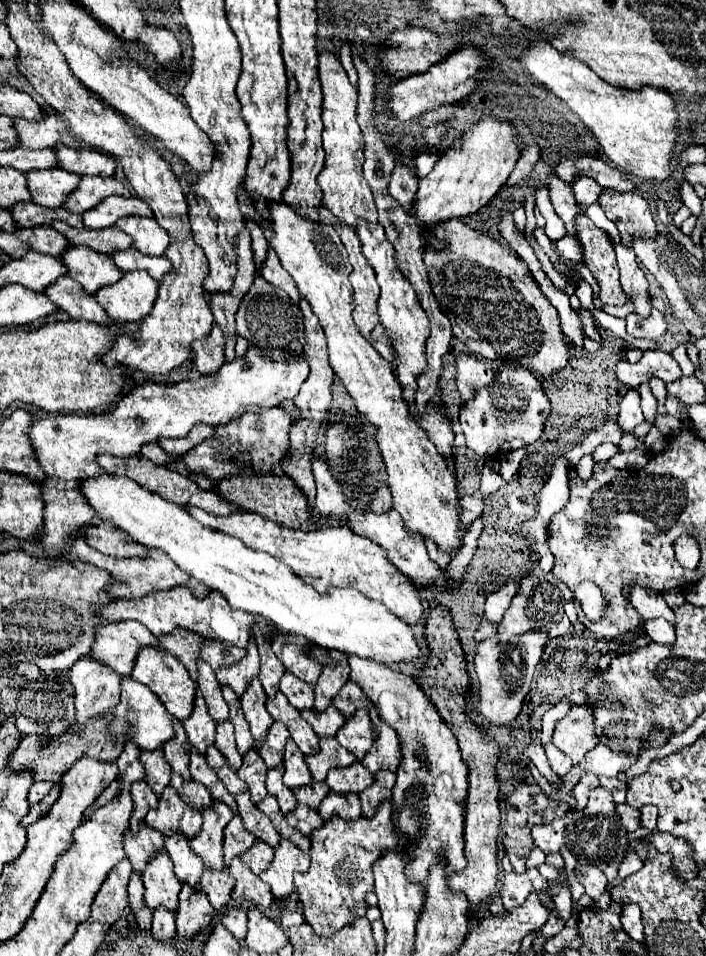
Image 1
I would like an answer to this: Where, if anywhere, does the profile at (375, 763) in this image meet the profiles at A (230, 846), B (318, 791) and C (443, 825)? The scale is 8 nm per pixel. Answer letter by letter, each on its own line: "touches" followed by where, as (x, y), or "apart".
A: apart
B: apart
C: touches (395, 732)

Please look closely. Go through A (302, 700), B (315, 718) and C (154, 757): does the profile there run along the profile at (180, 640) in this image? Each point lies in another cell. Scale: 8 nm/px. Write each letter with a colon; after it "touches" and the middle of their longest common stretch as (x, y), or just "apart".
A: apart
B: apart
C: apart

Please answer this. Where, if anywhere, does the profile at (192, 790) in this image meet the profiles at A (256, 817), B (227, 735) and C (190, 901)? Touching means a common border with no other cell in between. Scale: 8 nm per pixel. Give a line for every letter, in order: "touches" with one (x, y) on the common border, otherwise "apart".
A: apart
B: apart
C: apart

